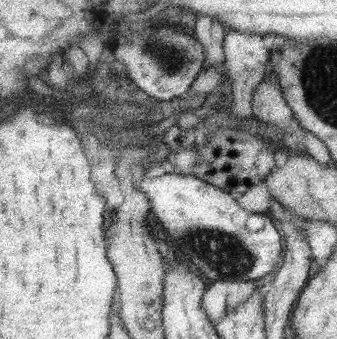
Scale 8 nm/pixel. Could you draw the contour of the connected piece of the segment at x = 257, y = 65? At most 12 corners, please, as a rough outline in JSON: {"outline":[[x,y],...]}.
{"outline":[[228,30],[223,68],[230,119],[252,115],[251,95],[269,69],[261,35]]}

